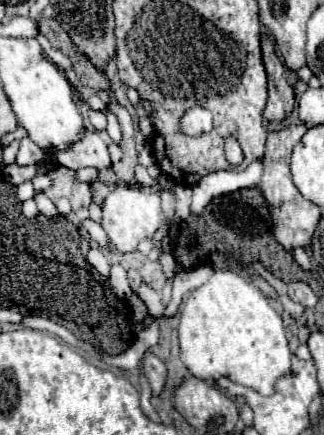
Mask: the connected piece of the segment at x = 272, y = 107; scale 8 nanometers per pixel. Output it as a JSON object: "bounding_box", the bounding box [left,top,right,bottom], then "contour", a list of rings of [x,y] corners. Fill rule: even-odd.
{"bounding_box":[261,36,295,122],"contour":[[[269,36],[261,38],[261,50],[263,50],[263,64],[267,70],[267,80],[269,80],[269,100],[263,112],[263,120],[283,122],[295,106],[295,94],[287,82],[287,70],[279,60],[279,56],[275,54],[275,48]]]}

